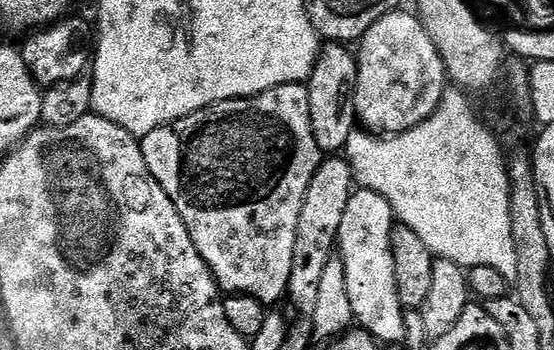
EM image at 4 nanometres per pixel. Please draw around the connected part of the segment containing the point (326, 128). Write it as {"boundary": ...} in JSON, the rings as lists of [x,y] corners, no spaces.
{"boundary":[[[327,43],[320,48],[319,58],[306,80],[309,95],[309,111],[313,135],[317,139],[317,147],[324,154],[335,155],[346,150],[352,144],[353,134],[357,129],[355,116],[355,84],[357,83],[356,54],[351,53],[346,44]]]}

